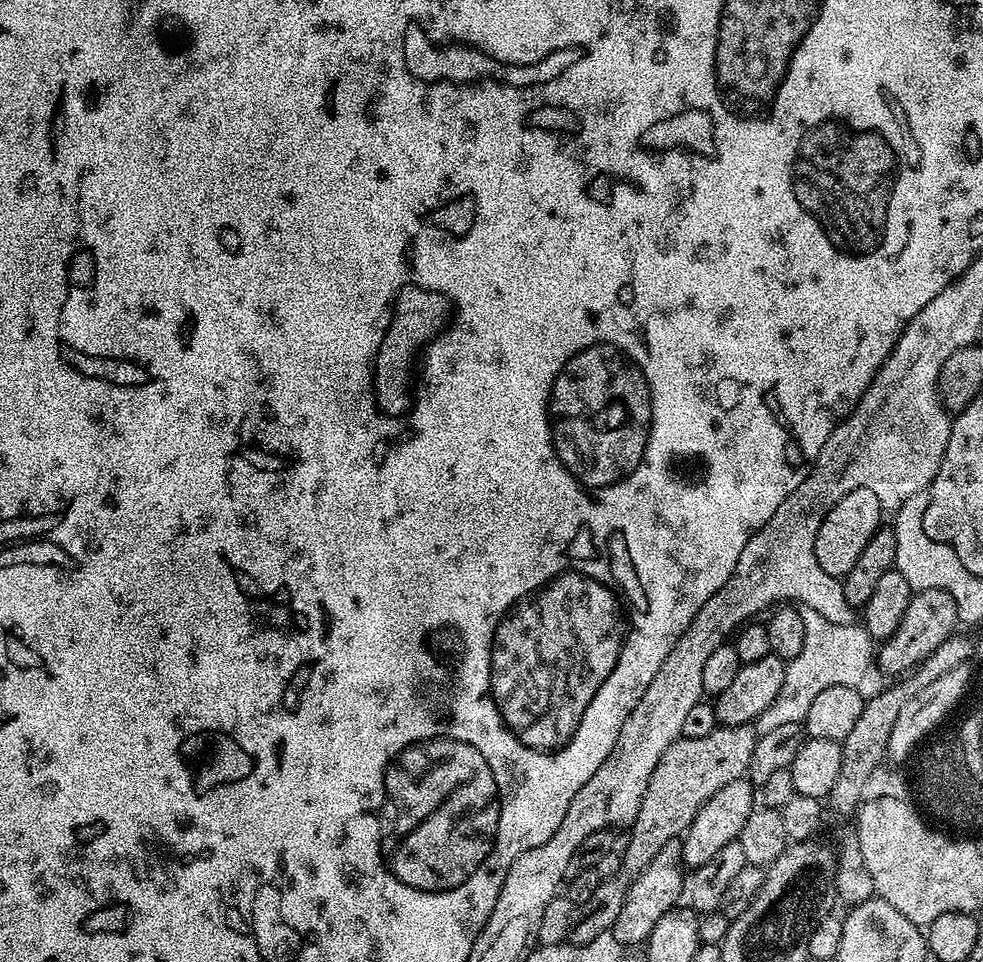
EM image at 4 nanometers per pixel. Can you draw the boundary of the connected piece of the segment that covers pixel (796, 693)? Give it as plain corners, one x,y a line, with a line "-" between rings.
801,607
802,627
806,629
806,638
802,642
802,650
798,658
787,661
782,690
778,690
778,698
762,710
762,714
754,721
756,735
761,736
770,730
794,722
803,724
806,710
810,710
814,697
829,686
863,685
864,675
868,667
874,664
874,641
859,623
839,624
830,622
818,614
818,610

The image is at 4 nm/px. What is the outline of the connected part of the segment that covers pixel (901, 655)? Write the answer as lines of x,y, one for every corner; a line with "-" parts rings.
926,590
913,595
910,606
906,606
906,614
902,614
902,622
898,622
898,630
889,640
883,641
878,648
878,668
885,672
888,678
900,678
921,664
927,656
934,654
946,638
957,631
956,624
960,620
958,606
946,590

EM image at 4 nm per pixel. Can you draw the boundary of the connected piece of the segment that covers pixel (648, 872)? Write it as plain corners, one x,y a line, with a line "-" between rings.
679,839
666,842
666,846
662,846
662,850
654,854
654,862
650,862
650,866
646,866
630,886
622,902
622,911
618,914
611,931
620,945
643,945
650,938
654,926
658,926
658,918
662,918
662,914
677,907
679,900
676,899
681,899
686,879
686,872
680,859
680,846

